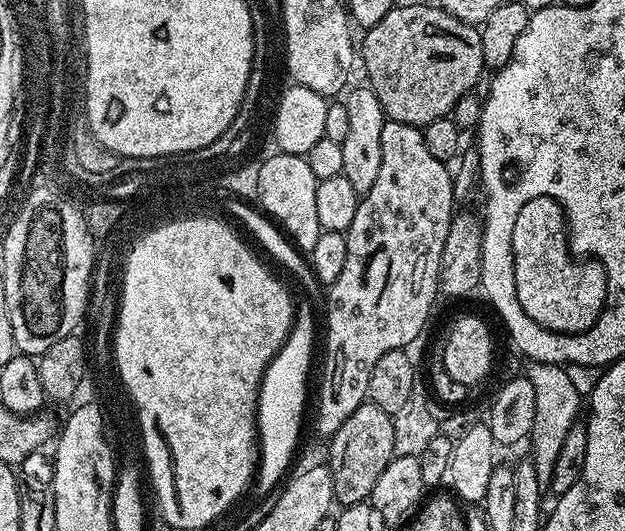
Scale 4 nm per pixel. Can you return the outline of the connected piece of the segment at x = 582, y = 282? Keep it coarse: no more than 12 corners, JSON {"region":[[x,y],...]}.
{"region":[[525,199],[511,228],[520,310],[560,334],[597,322],[605,268],[570,254],[564,210]]}

